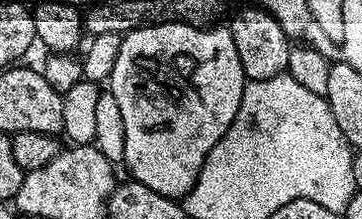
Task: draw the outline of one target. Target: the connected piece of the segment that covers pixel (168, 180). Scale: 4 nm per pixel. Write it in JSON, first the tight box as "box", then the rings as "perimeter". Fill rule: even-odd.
{"box":[108,24,247,200],"perimeter":[[[157,24],[127,32],[120,42],[120,54],[116,54],[116,66],[112,66],[108,91],[120,106],[121,121],[124,122],[121,163],[130,171],[129,175],[169,200],[186,197],[198,180],[208,154],[212,154],[212,146],[216,146],[216,142],[224,138],[228,126],[232,126],[247,83],[229,27]]]}

